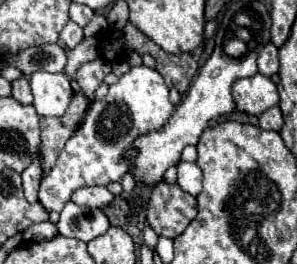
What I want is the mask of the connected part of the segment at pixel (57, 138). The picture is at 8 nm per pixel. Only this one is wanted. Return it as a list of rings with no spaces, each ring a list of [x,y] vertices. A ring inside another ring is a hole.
[[[78,92],[78,94],[74,94],[68,110],[62,116],[40,118],[40,136],[42,136],[42,144],[40,144],[42,164],[40,166],[42,166],[42,176],[46,176],[48,170],[52,170],[52,166],[56,164],[66,140],[76,132],[76,128],[84,120],[88,108],[90,108],[90,100],[82,92]]]

